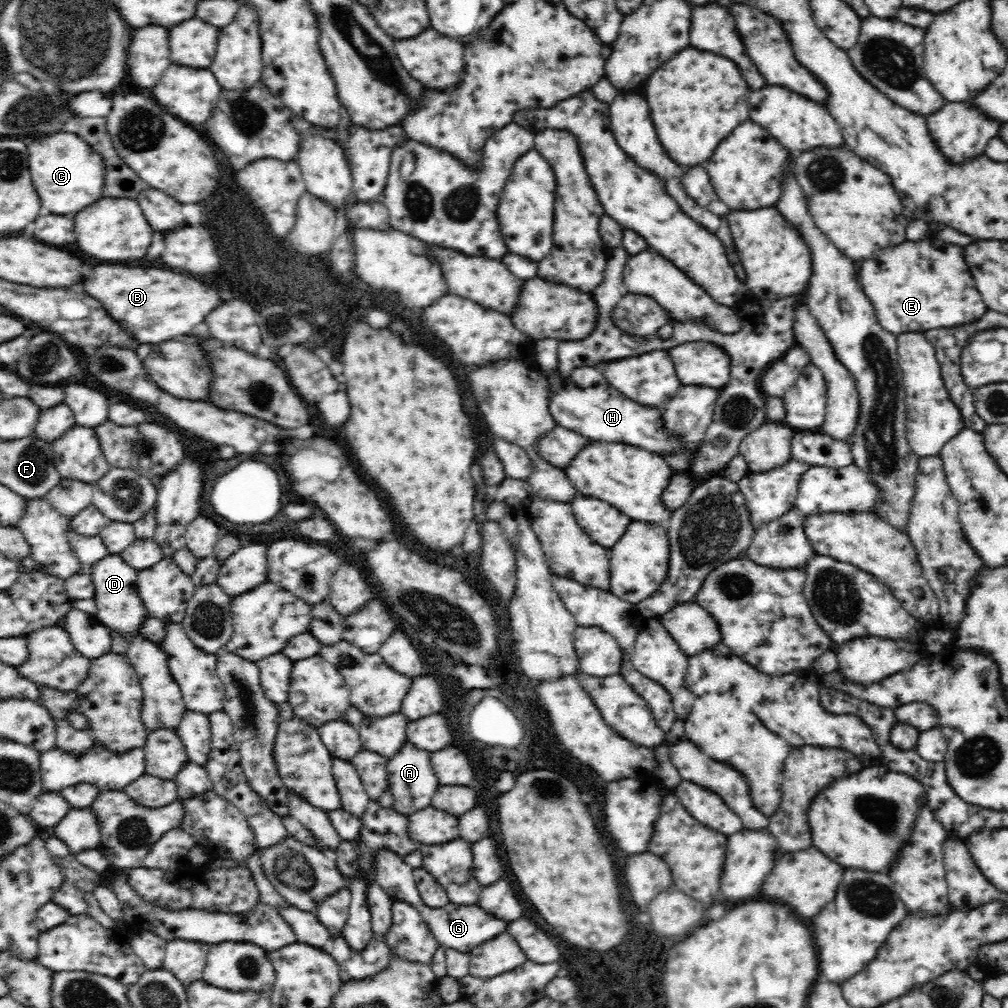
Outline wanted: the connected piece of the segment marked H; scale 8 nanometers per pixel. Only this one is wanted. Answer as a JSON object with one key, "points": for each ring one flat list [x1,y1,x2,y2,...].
{"points":[[576,368,570,376,548,378,548,410,555,423,592,441,630,444,656,453,676,453,683,444,663,428,662,408,650,408,630,400,610,386,596,368]]}

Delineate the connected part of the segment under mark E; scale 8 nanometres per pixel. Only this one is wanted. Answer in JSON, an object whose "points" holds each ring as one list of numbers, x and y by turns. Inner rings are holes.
{"points":[[930,233,920,240,906,239,894,248,884,248,872,258,858,262,856,265,859,284,871,300,882,328,898,335,902,332,926,332,930,328,950,328,978,320,986,312,986,304,976,290,974,278,962,254,963,250,964,247,959,244,952,244,935,233]]}

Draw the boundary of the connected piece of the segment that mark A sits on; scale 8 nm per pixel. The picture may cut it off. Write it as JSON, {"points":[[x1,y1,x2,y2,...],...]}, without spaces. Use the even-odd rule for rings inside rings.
{"points":[[406,743,392,758,386,759,389,789,392,795,392,808,401,815,410,816,431,805,431,798,440,785,430,762,431,752,420,750]]}

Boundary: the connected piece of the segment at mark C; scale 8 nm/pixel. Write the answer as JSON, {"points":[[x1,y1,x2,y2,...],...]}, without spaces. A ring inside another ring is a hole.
{"points":[[54,134,42,138,42,142,32,142,28,146,30,150,30,172,32,172,32,182,34,188,40,196,42,202,42,214,68,214,68,212,80,212,82,208,90,206,92,202,102,198,102,188,104,188,104,162,102,156,94,154,92,148,76,134]]}

